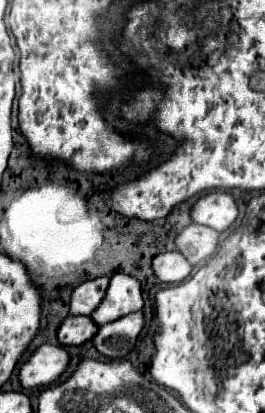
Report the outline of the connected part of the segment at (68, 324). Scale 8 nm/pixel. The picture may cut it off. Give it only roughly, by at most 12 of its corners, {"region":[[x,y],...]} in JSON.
{"region":[[69,316],[59,328],[59,344],[81,346],[99,326],[87,316]]}

